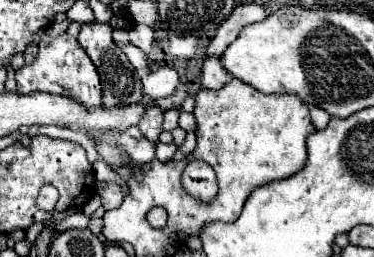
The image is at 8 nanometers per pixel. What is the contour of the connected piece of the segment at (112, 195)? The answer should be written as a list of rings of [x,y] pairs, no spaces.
[[[109,183],[109,187],[105,191],[101,191],[99,195],[103,197],[103,209],[107,209],[107,211],[119,207],[123,201],[123,191],[117,183]]]

